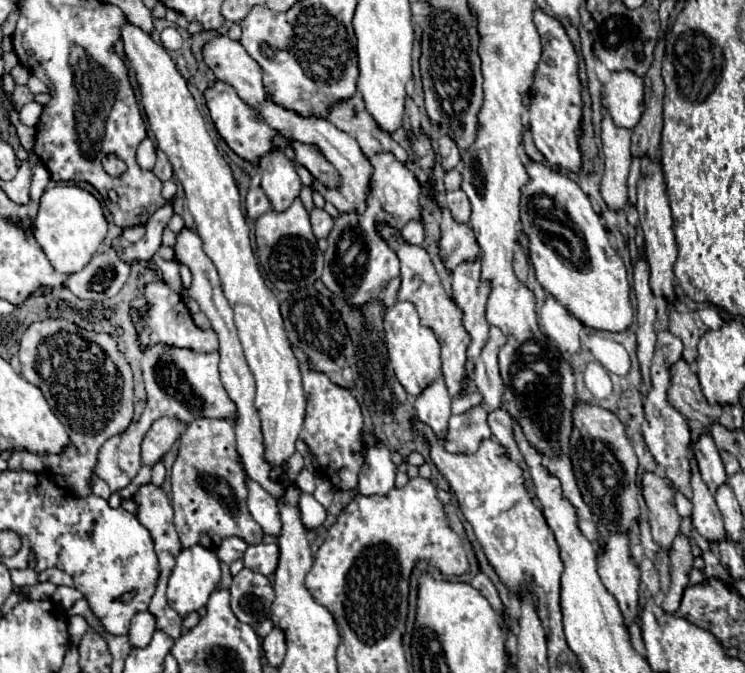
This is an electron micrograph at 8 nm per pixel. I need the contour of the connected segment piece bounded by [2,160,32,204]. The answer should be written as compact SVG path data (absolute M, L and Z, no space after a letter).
M24 160L20 166L18 166L18 174L14 180L10 182L2 182L4 186L4 192L8 194L8 198L12 198L14 202L28 202L30 200L30 180L32 180L32 170L30 170L30 164L28 160Z

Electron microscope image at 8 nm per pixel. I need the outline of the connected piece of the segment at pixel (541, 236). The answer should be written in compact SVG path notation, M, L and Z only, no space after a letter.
M528 160L526 172L530 176L528 184L520 190L520 220L524 224L524 234L528 238L528 256L536 270L536 280L546 292L550 292L564 308L568 308L584 326L594 330L622 332L632 324L630 306L630 284L626 278L626 268L616 250L612 248L606 228L594 212L588 196L582 188L570 180L566 174L550 170L546 164Z

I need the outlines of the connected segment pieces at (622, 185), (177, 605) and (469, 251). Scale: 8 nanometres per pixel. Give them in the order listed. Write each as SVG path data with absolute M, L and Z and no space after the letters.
M608 114L602 122L602 150L604 150L604 176L600 182L600 194L610 210L622 210L626 206L626 178L630 170L630 130L614 126Z
M192 546L188 550L182 550L180 556L176 558L176 566L168 580L168 590L166 590L168 604L172 604L172 608L178 612L178 616L184 618L190 612L196 612L206 606L206 602L208 602L210 594L216 590L218 582L220 582L220 560L216 558L216 554L212 550L206 550L204 546Z
M444 192L436 196L438 206L442 208L442 224L440 224L440 240L438 240L438 254L444 262L448 272L462 262L472 262L478 256L476 238L472 238L472 228L468 224L458 224L444 202Z

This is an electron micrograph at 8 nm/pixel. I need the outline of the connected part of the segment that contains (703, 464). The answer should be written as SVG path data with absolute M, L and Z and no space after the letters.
M710 434L698 436L696 444L692 446L692 452L694 452L694 458L698 462L702 480L706 482L708 490L712 494L716 494L716 490L722 484L726 484L726 472L724 472L724 464L720 460L720 454L718 454L718 450L716 450Z

